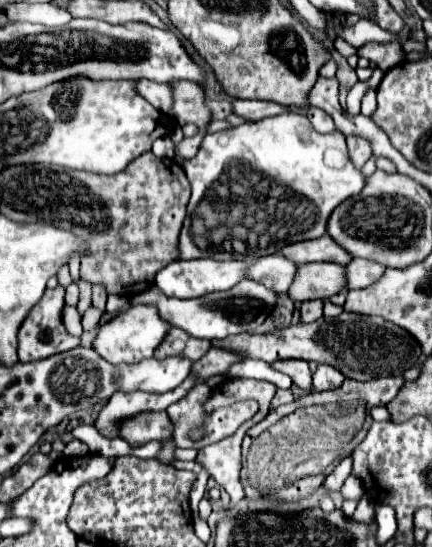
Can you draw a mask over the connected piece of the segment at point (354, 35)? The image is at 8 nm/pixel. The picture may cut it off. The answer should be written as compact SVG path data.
M327 20L327 28L335 28L337 36L345 38L351 46L359 48L367 42L387 42L387 40L395 40L395 34L391 32L385 32L383 28L379 28L377 24L369 22L369 20L359 20L355 26L343 26L341 22L333 22L333 20Z

